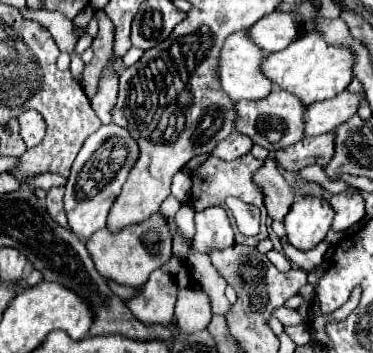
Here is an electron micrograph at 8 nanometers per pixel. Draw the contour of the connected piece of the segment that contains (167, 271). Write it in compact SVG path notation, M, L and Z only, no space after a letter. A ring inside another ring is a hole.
M171 258L161 270L149 276L149 282L141 286L139 294L127 302L129 310L145 326L165 326L173 324L173 306L179 292L179 282L187 286L191 280L189 270L177 258Z

